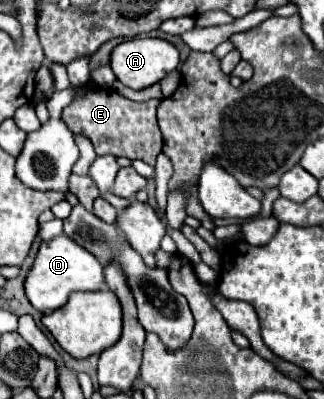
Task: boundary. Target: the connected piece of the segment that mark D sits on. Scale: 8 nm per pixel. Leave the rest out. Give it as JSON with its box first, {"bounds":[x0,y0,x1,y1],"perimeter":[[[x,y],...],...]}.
{"bounds":[25,235,103,313],"perimeter":[[[57,235],[49,241],[41,241],[37,257],[25,277],[25,295],[37,311],[51,313],[63,307],[73,291],[99,291],[103,285],[103,265],[67,235]]]}

